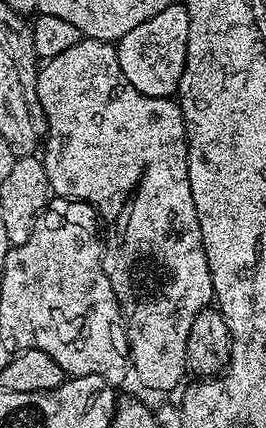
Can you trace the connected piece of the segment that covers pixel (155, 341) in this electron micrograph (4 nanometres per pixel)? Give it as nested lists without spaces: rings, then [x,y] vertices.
[[[80,39],[69,51],[61,51],[61,55],[42,62],[37,98],[46,117],[41,160],[52,194],[87,201],[101,218],[105,226],[103,270],[127,323],[133,377],[147,389],[167,393],[182,383],[183,376],[188,376],[189,327],[193,327],[193,319],[200,311],[212,304],[215,295],[197,207],[193,207],[193,191],[189,191],[183,113],[172,98],[141,95],[125,79],[116,46],[90,39]]]

